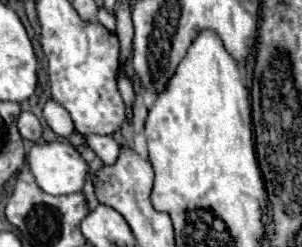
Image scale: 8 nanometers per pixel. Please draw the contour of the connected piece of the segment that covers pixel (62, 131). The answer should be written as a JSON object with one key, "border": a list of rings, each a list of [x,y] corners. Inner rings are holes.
{"border":[[[48,100],[44,104],[44,118],[48,122],[48,126],[62,138],[68,138],[74,132],[74,124],[72,118],[68,116],[66,108],[62,104],[56,104],[56,100]]]}

